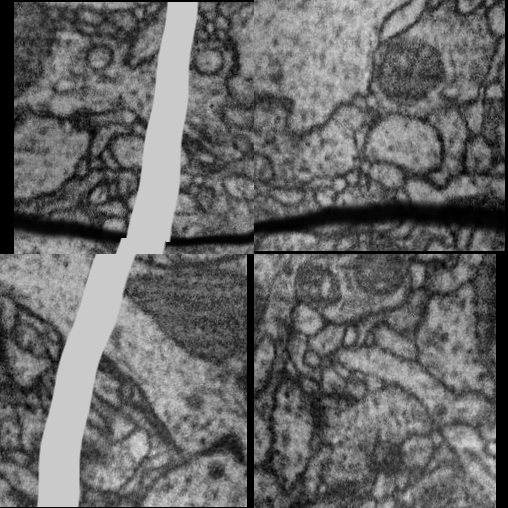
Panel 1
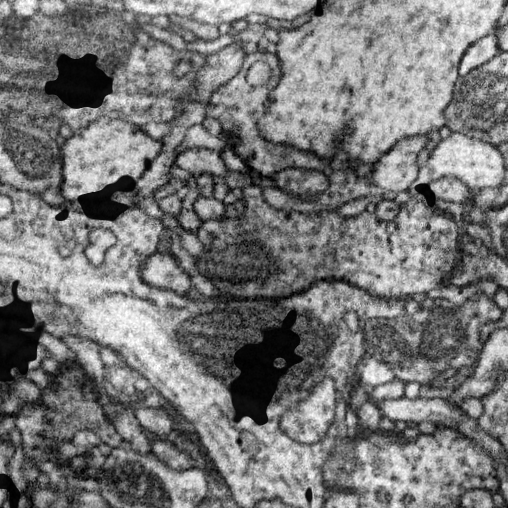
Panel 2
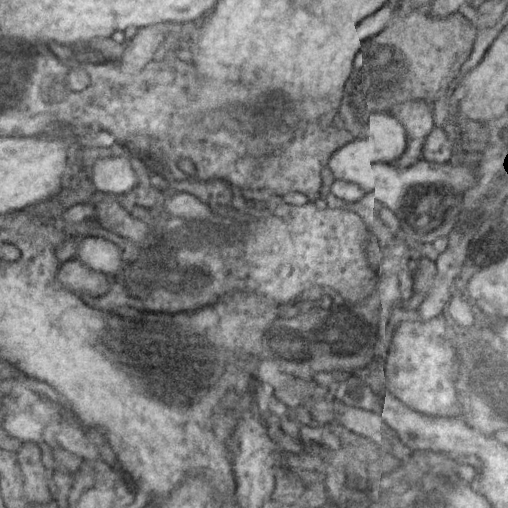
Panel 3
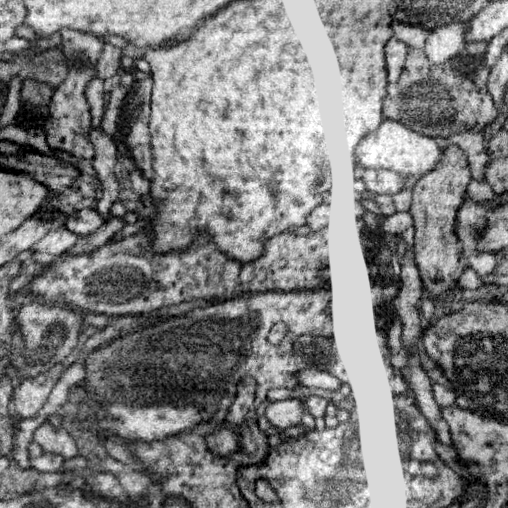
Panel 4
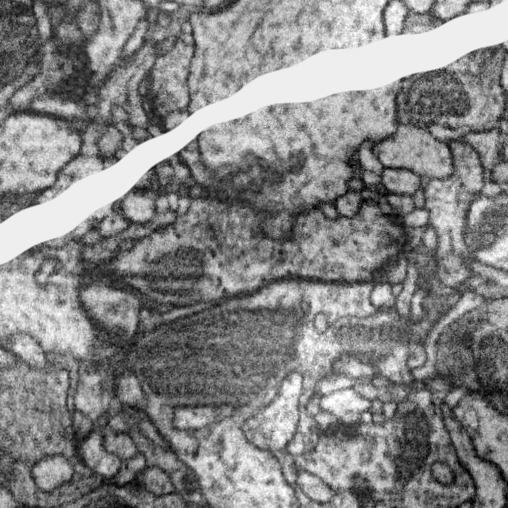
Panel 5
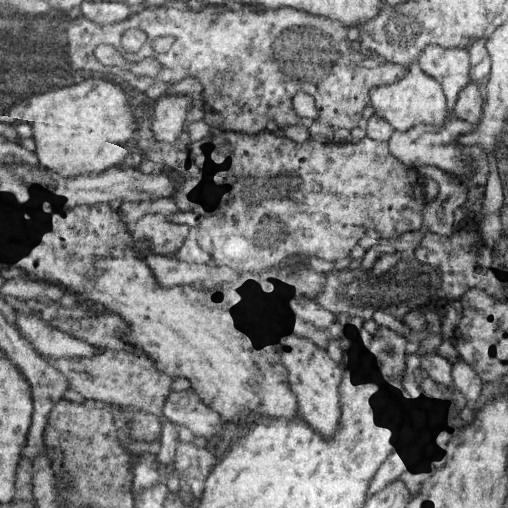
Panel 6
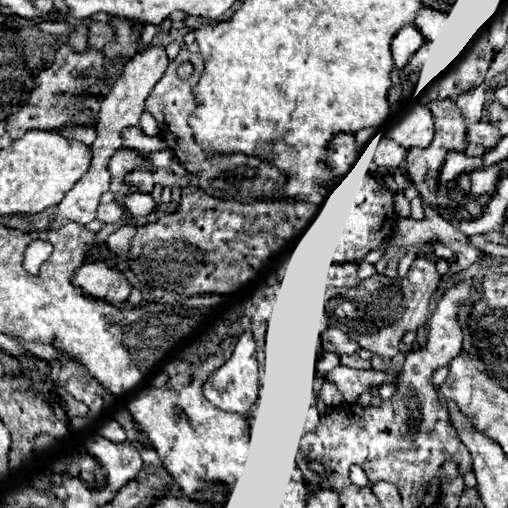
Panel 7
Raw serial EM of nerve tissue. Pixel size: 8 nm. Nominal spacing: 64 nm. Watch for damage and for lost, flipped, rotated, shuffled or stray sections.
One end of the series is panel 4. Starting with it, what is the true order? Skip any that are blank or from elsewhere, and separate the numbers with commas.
4, 5, 7, 2, 1, 3, 6

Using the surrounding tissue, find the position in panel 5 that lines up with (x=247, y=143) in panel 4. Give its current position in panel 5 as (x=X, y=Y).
(x=286, y=131)

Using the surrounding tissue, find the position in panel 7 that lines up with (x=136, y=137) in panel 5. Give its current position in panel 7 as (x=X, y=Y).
(x=139, y=154)

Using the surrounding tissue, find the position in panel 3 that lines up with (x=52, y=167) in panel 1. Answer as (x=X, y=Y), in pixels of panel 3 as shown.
(x=22, y=184)

